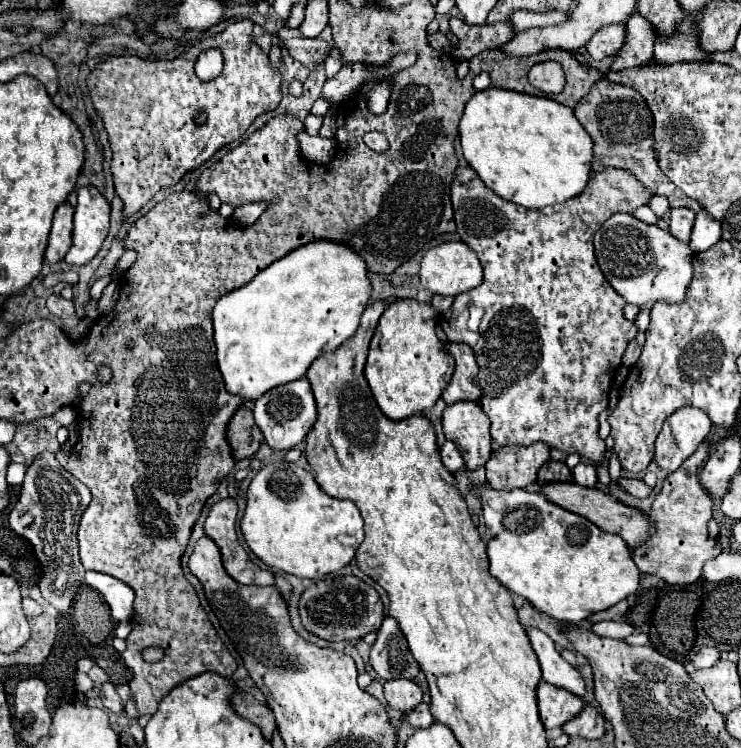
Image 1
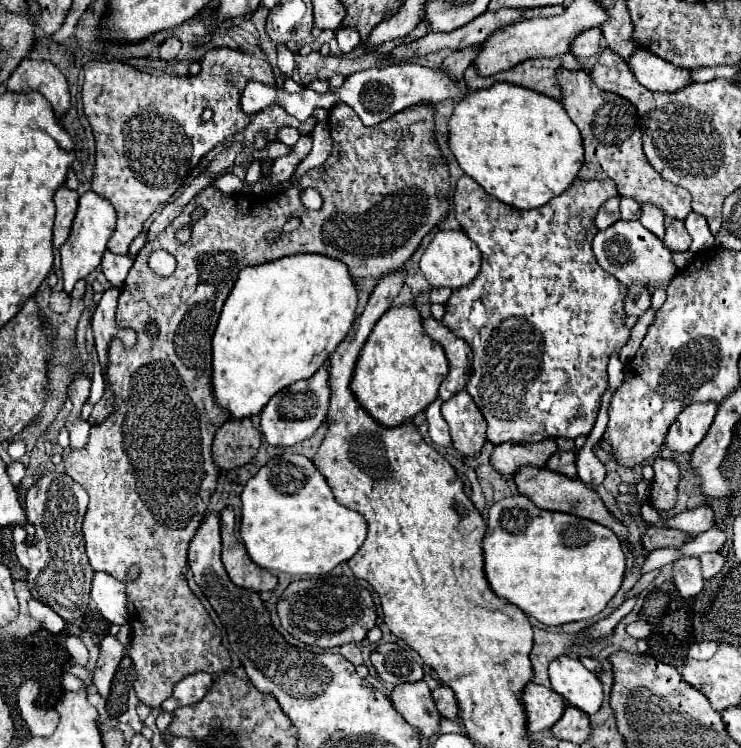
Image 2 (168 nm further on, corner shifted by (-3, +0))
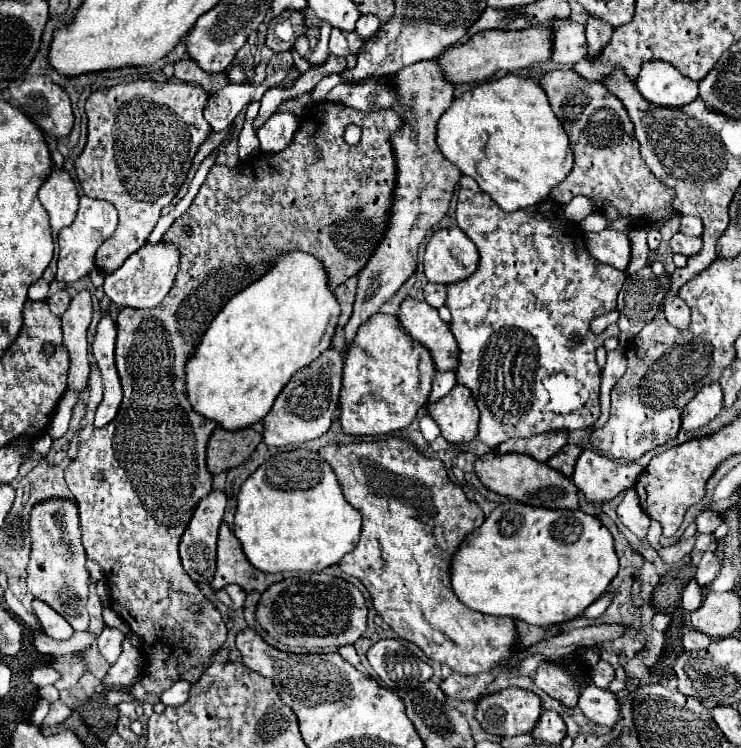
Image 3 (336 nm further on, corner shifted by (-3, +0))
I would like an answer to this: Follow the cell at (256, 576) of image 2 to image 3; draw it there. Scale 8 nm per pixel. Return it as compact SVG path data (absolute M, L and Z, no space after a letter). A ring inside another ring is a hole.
M223 523L219 529L219 541L217 541L217 569L213 575L213 591L237 583L243 587L247 593L257 591L263 593L269 585L283 581L283 575L271 575L271 573L261 573L249 565L245 559L245 553L241 549L241 543L237 537L231 533L231 529Z

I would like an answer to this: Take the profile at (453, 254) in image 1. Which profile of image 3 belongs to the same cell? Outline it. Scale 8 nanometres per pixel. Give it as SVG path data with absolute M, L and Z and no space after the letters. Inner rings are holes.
M443 227L433 233L425 247L425 277L431 283L455 283L473 275L479 253L459 227Z

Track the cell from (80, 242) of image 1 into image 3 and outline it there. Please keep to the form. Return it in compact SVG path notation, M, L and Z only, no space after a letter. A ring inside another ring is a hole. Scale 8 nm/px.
M81 197L79 201L79 211L75 221L61 229L59 233L59 261L57 261L57 273L55 279L57 281L65 281L65 283L73 283L79 281L81 277L89 275L95 269L95 251L97 247L113 235L113 229L117 227L117 211L111 203L107 201L99 201L99 199L91 199L91 197Z

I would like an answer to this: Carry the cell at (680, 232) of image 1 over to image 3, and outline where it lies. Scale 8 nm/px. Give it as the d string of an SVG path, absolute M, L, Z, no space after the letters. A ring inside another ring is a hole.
M675 233L671 239L671 249L673 249L673 253L681 253L685 257L691 257L703 249L703 239L701 237L687 237L683 233Z

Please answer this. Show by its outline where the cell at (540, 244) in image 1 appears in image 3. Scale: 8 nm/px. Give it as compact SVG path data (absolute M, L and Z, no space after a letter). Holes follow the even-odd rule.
M461 177L459 181L459 201L457 201L457 225L461 227L461 231L473 241L477 243L479 247L479 255L481 255L481 261L477 265L477 271L463 279L463 281L457 281L457 283L451 283L447 285L447 309L451 311L453 319L451 319L451 325L449 329L453 331L453 337L457 341L457 347L459 347L459 365L455 369L455 377L461 385L469 387L475 401L477 401L477 407L481 411L481 417L479 417L479 433L477 437L487 445L487 447L497 447L499 443L507 441L509 437L529 437L529 435L539 435L539 433L547 433L547 431L557 431L557 429L565 429L565 431L573 431L573 429L587 429L587 427L593 427L595 421L599 419L601 411L599 411L599 383L601 383L601 369L595 361L595 349L603 345L603 341L607 337L617 337L619 335L619 329L617 327L607 327L603 333L595 335L591 329L589 329L589 323L599 317L599 315L605 315L609 311L615 309L617 305L617 293L621 291L621 285L625 281L625 273L621 273L619 269L613 269L609 265L601 265L595 257L589 255L587 247L585 247L585 233L583 229L579 229L579 223L575 221L567 221L565 215L563 215L563 207L557 205L557 203L539 203L535 205L533 209L519 209L517 213L505 213L503 209L497 209L497 204L494 201L489 201L489 197L485 197L485 193L481 193L481 189L477 189L477 183L471 179L471 177ZM579 335L581 341L575 343L573 337ZM557 373L565 373L567 377L573 377L577 383L581 383L581 389L575 393L575 397L551 397L549 391L545 389L543 385L543 379L549 377L549 375L557 375Z

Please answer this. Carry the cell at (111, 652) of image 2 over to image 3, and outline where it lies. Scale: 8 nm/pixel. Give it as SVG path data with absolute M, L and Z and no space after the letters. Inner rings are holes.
M105 627L105 629L101 631L101 635L97 637L97 647L99 647L101 655L103 655L109 663L115 663L117 657L121 655L123 639L125 639L125 635L123 635L119 629L113 629L113 627Z

